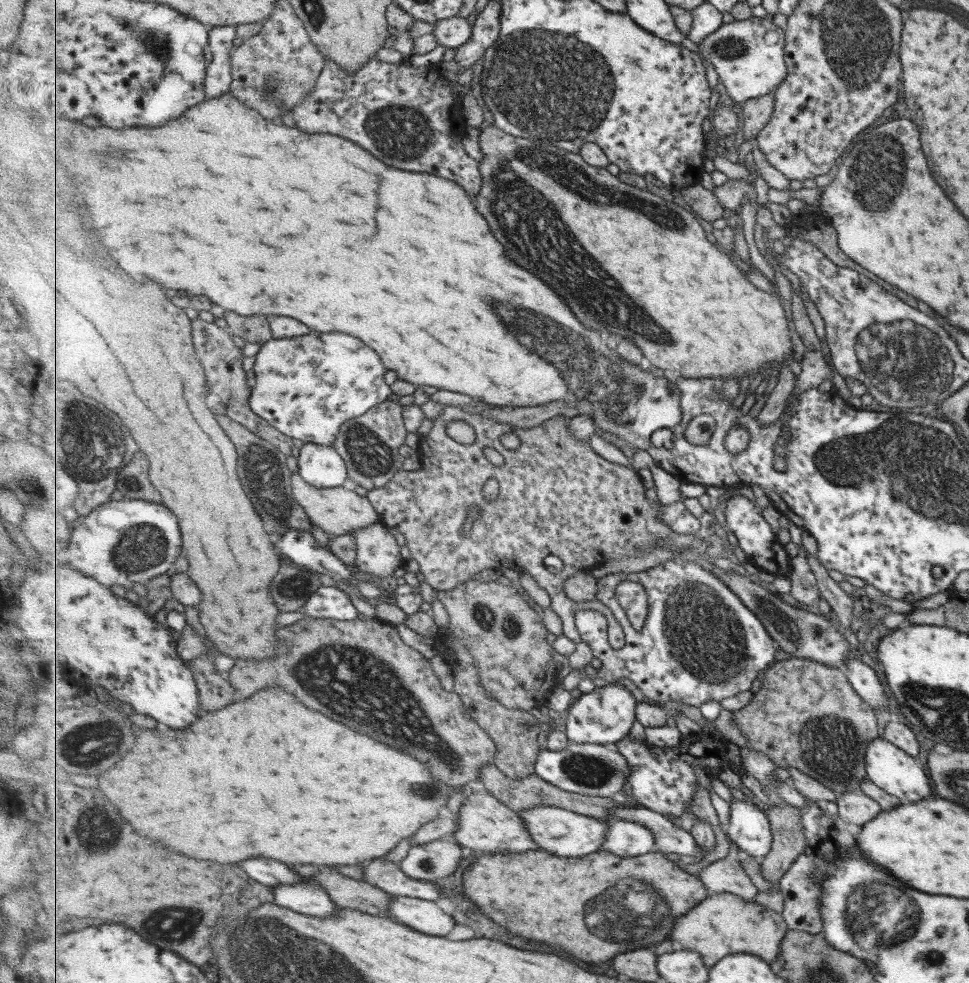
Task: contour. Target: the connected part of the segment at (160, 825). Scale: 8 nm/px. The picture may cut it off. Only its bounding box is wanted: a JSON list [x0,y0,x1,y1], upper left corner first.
[101,688,454,866]

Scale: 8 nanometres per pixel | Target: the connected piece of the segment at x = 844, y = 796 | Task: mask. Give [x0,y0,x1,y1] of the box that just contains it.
[835,792,880,826]

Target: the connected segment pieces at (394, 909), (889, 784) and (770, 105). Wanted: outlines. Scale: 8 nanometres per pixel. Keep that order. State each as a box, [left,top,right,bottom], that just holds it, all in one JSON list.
[[391,895,460,936],[865,738,931,803],[742,93,776,139]]

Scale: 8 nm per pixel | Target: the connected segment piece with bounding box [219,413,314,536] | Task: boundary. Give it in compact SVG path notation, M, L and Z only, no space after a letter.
M219 414L219 421L225 432L232 437L239 455L238 472L241 472L241 480L245 480L245 492L253 496L253 504L257 504L257 512L261 512L261 518L271 528L271 534L281 536L287 528L311 532L314 525L305 508L299 504L293 489L291 489L292 472L287 462L280 455L280 450L271 442L257 436L237 420L229 418L227 414Z

